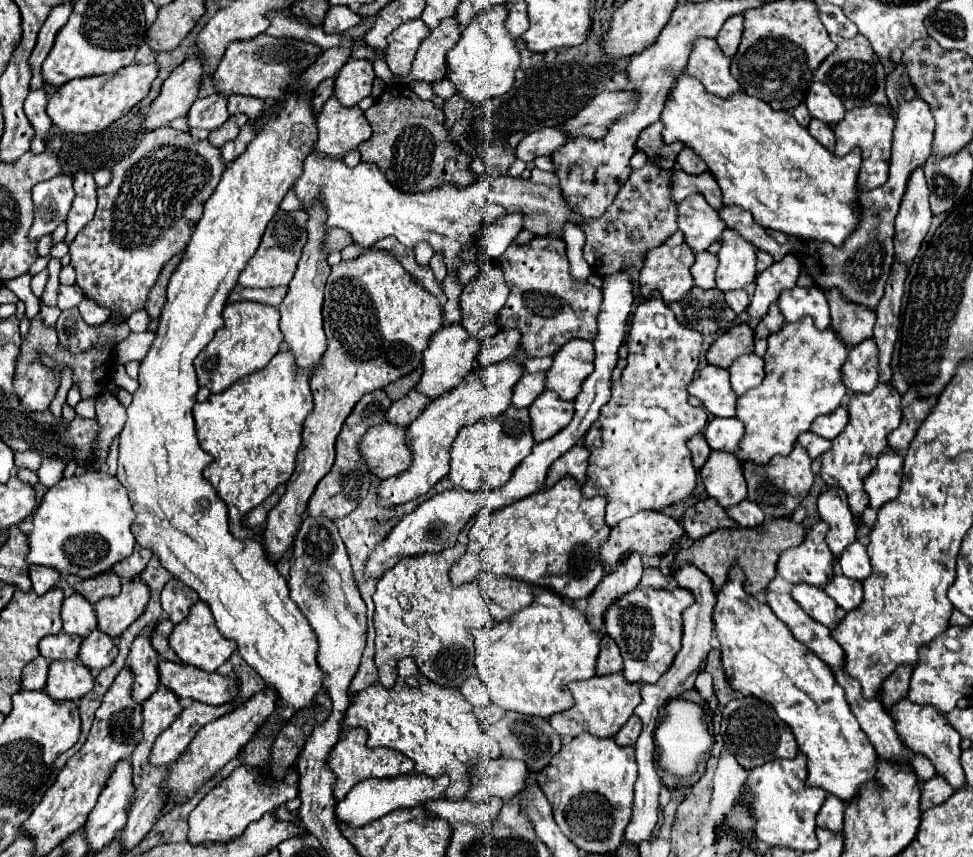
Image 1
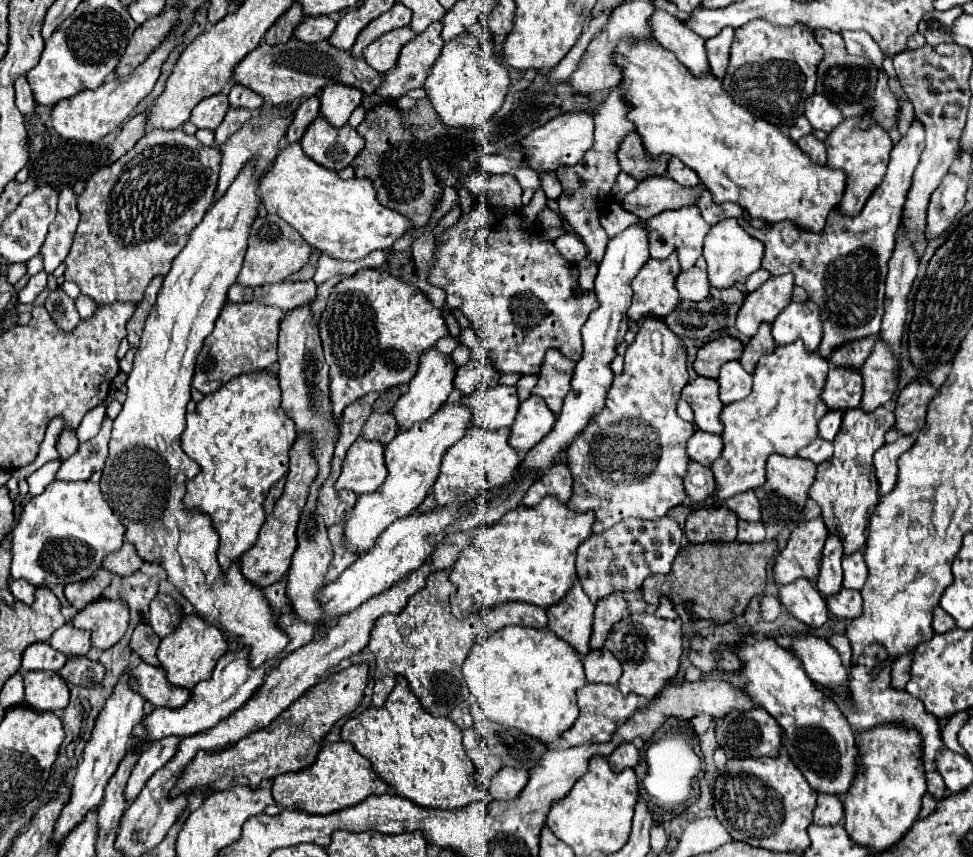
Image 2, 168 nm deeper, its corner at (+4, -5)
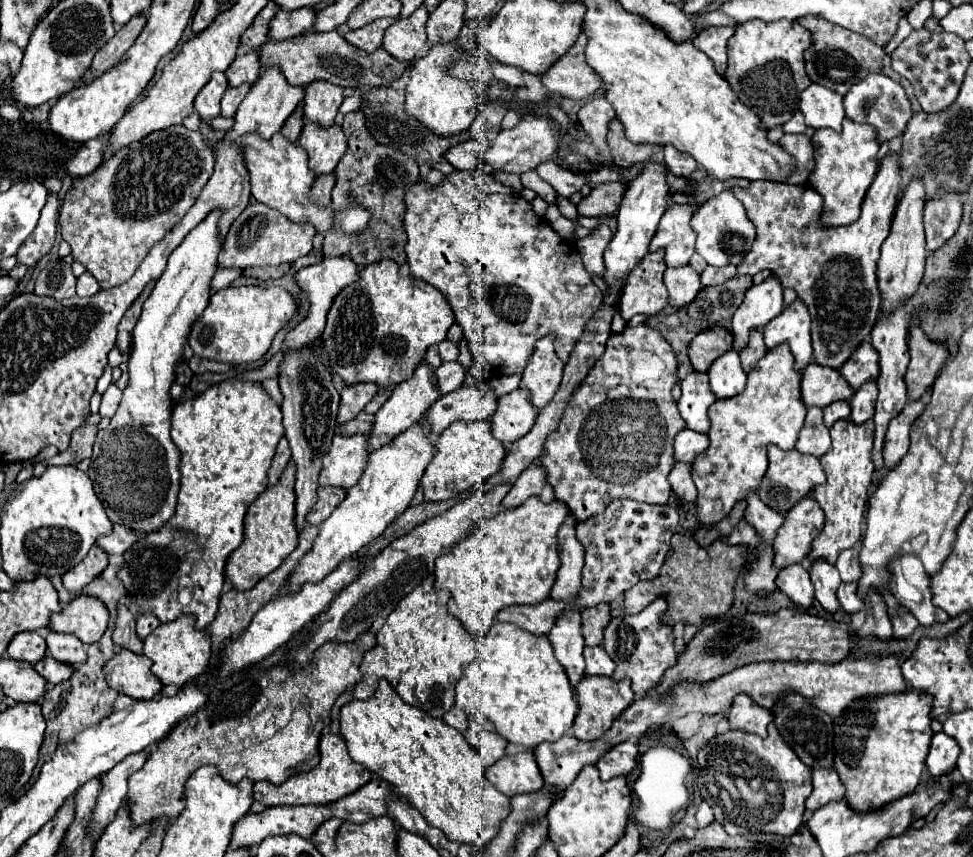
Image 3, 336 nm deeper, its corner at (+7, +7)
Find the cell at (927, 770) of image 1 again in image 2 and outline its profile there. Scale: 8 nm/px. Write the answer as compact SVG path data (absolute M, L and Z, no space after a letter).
M928 770L926 772L926 786L928 786L928 792L930 794L938 794L940 798L944 796L944 792L946 792L946 786L944 786L944 780L936 774L936 770Z

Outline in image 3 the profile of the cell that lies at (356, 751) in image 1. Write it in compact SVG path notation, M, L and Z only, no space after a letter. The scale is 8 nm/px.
M323 734L321 742L319 742L319 750L321 750L321 762L317 764L315 770L297 774L281 786L275 786L271 782L255 782L253 784L255 802L261 802L263 806L299 806L299 804L323 806L323 804L333 804L347 794L353 794L355 790L359 790L361 786L365 786L371 780L371 772L365 766L351 760L341 736Z

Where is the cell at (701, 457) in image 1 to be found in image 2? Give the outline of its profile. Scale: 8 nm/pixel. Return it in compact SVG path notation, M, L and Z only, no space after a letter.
M690 462L684 478L684 488L692 502L704 502L714 492L712 470L706 466L700 466L700 462Z

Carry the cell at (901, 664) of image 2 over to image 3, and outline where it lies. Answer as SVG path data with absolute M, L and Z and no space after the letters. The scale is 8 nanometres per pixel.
M895 612L891 616L891 622L893 622L893 636L895 638L907 638L919 626L919 622L909 612L907 614L905 612Z

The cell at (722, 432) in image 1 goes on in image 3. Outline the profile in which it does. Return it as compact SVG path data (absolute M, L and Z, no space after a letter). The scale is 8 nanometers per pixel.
M689 428L681 430L675 436L675 462L685 462L691 464L699 454L703 454L709 446L709 438L707 434L697 434Z

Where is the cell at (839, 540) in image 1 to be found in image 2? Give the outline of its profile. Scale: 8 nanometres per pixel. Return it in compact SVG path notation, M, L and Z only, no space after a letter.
M838 530L830 532L824 550L822 550L822 566L820 566L820 576L818 576L818 590L822 596L832 596L840 592L842 586L842 568L840 568L840 558L844 554L844 546L840 542Z

